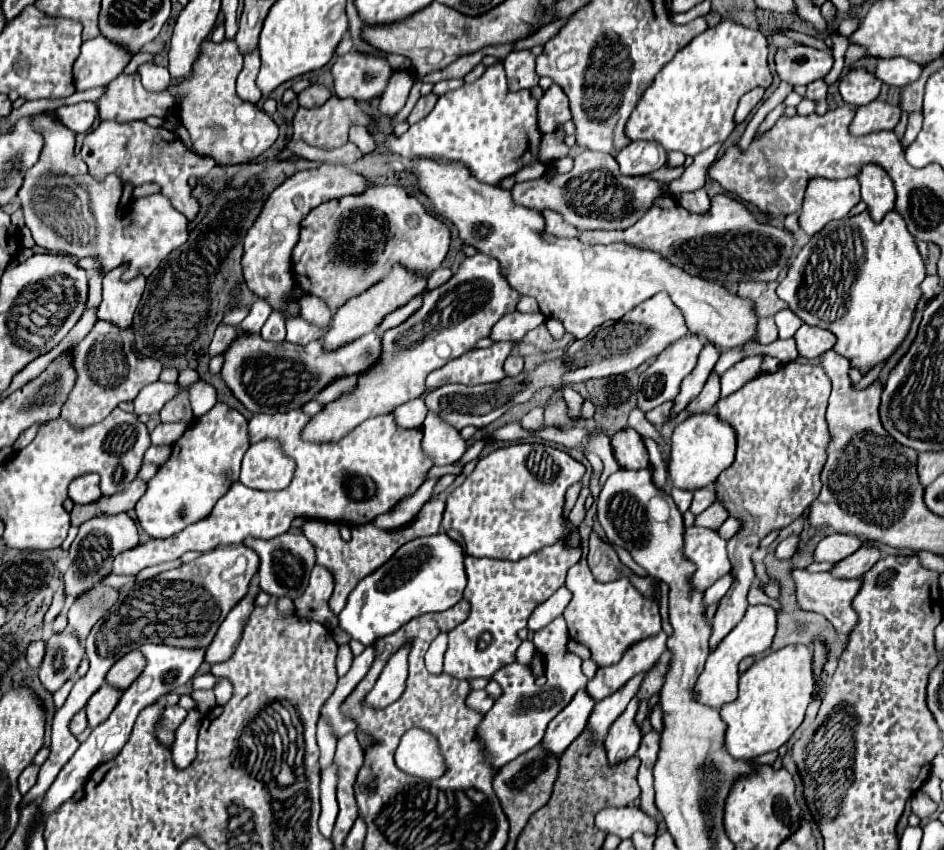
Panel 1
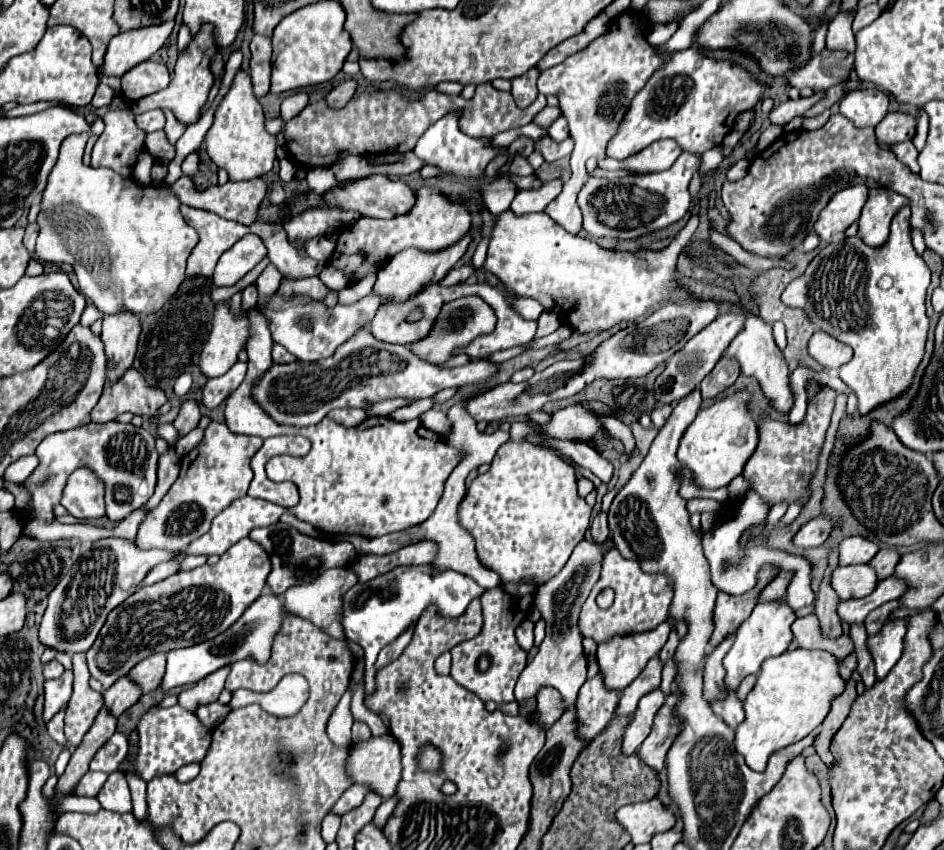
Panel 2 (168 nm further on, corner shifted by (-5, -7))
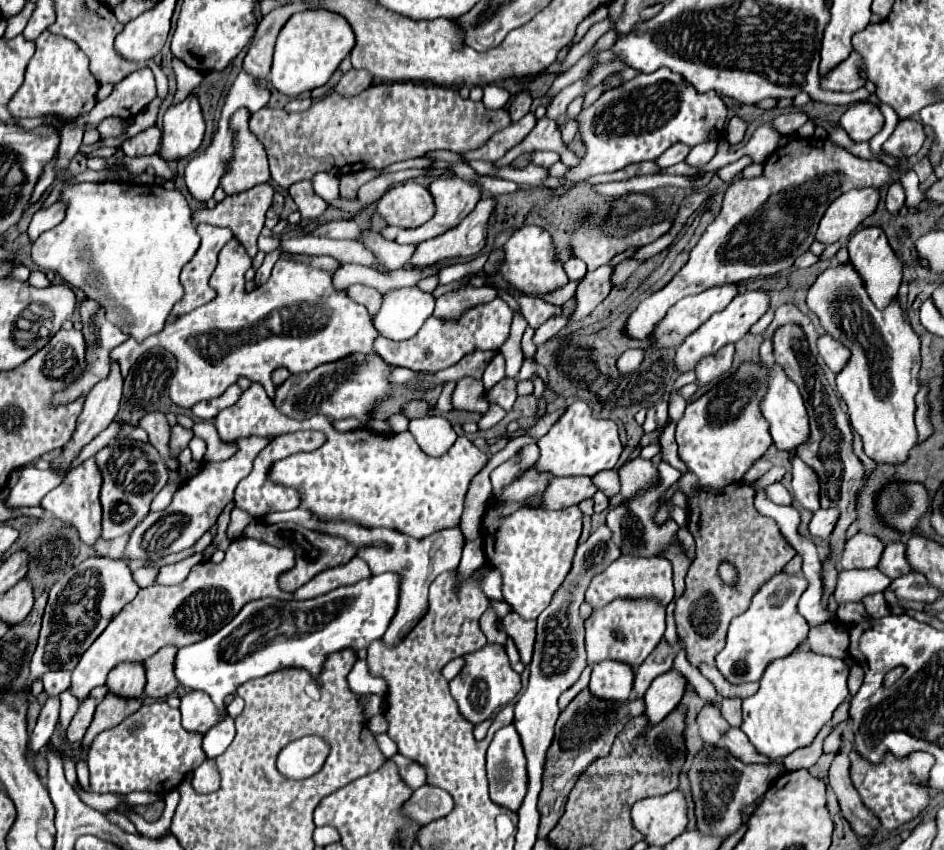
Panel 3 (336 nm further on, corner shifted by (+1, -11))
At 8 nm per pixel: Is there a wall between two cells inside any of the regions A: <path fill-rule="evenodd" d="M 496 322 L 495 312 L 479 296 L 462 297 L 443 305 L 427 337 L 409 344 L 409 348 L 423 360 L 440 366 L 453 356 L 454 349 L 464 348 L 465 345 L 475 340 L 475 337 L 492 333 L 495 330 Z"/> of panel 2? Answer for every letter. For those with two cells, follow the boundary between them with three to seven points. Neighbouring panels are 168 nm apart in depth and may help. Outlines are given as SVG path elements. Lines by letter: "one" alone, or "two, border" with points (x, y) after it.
A: one

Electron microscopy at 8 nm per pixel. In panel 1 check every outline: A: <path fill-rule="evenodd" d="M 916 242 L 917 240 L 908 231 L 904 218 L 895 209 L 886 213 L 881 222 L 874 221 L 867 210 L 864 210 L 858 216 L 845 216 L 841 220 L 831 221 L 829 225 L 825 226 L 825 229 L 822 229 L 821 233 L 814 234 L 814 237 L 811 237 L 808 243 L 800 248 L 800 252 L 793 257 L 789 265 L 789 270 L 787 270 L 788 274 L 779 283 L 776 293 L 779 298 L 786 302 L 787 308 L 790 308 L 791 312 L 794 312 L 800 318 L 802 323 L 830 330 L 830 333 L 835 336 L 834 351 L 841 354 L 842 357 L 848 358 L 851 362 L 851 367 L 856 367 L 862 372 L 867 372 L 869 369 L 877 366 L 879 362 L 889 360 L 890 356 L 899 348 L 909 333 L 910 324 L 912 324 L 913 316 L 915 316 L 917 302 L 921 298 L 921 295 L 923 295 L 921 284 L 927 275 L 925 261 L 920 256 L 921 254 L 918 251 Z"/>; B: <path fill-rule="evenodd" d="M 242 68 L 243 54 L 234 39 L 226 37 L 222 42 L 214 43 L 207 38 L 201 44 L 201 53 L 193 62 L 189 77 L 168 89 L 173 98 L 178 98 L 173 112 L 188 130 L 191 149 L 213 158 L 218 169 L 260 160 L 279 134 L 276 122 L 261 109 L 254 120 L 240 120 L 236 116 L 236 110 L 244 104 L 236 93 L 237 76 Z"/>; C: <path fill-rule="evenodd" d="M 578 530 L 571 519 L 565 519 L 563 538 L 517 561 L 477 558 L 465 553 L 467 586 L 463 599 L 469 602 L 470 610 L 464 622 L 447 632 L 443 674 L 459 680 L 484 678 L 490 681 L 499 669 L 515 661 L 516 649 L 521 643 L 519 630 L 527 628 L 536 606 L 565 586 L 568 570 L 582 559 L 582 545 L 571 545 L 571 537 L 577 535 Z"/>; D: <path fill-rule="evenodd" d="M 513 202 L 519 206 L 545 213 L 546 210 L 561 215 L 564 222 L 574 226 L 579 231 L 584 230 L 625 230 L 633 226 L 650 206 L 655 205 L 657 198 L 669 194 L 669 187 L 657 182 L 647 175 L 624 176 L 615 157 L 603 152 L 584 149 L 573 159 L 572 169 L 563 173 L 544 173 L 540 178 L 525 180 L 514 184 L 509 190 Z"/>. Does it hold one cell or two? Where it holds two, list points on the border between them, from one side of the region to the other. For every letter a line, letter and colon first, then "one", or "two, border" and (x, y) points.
A: one
B: one
C: one
D: one

